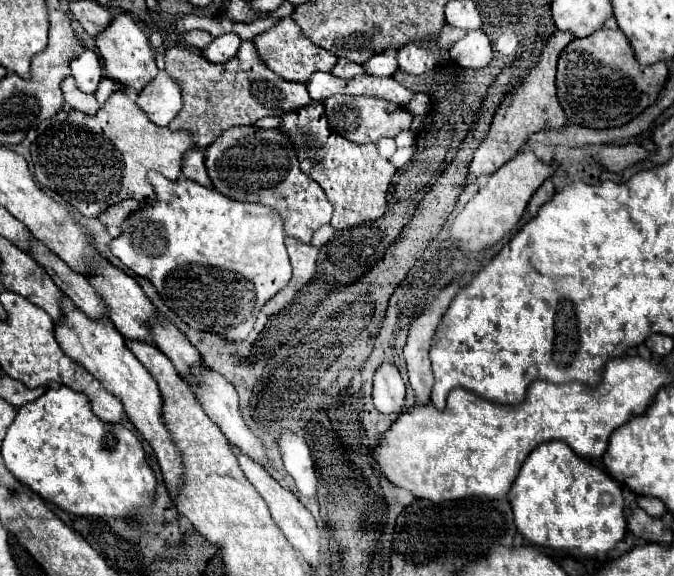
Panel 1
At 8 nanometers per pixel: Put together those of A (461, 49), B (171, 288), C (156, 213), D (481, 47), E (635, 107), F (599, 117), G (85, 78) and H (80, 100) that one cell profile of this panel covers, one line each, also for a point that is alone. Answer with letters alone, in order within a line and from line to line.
A D
B C
E F
G
H

